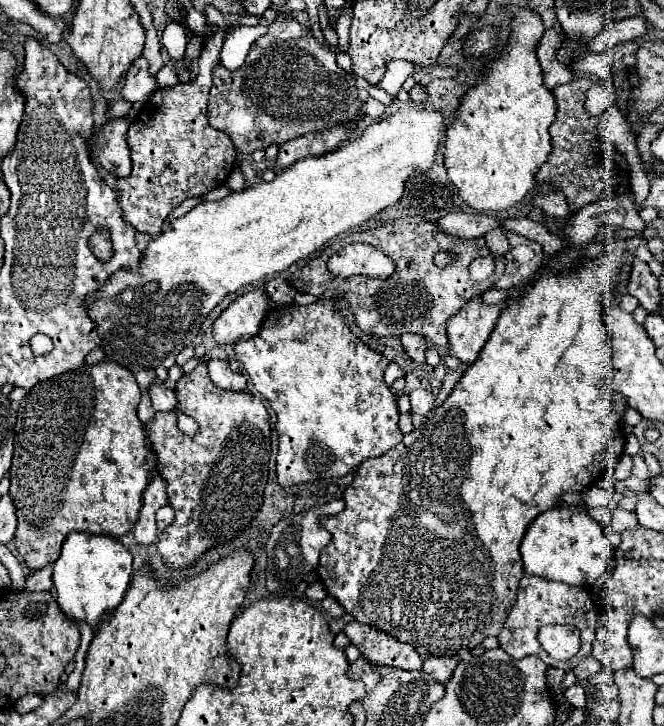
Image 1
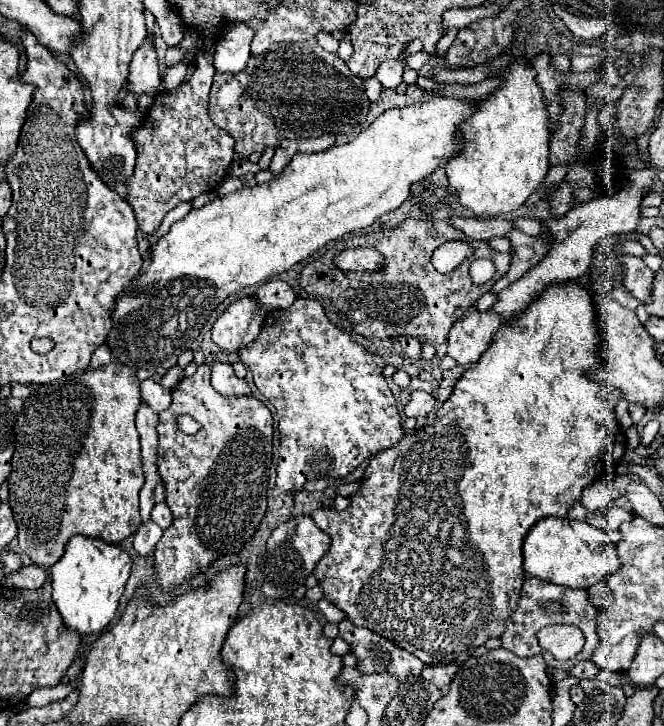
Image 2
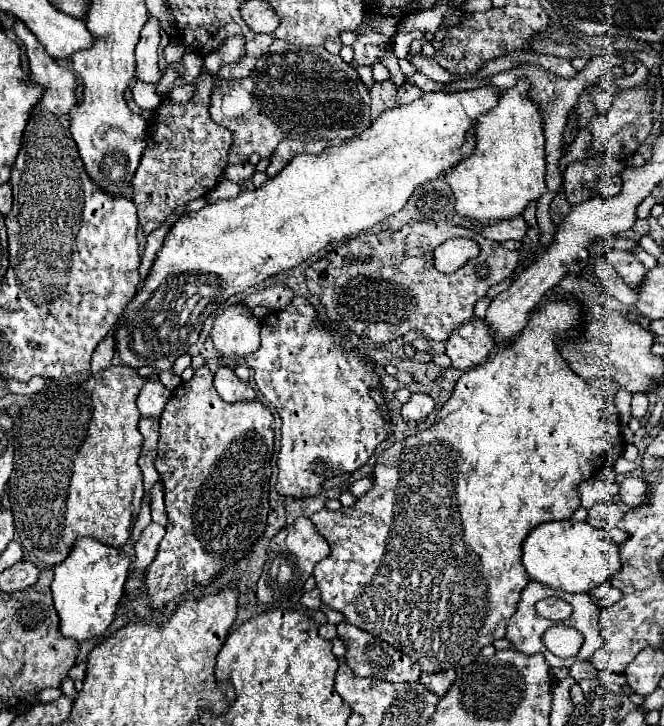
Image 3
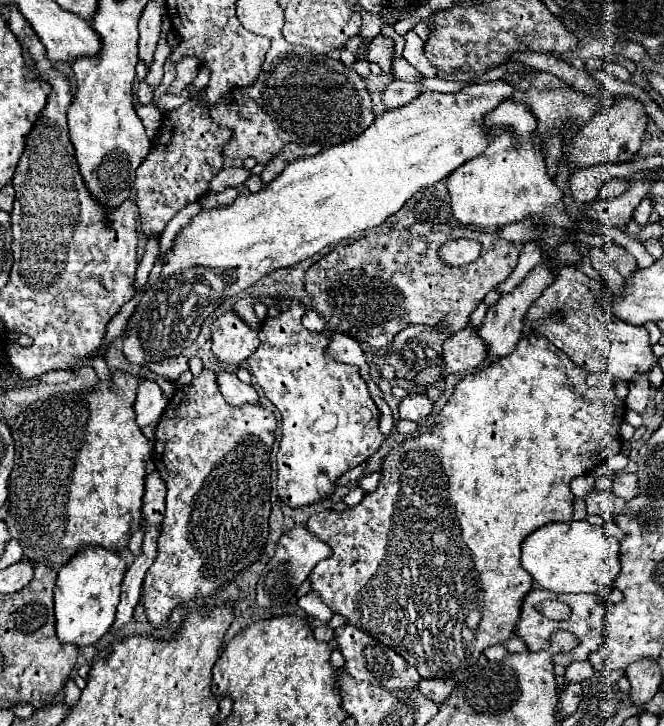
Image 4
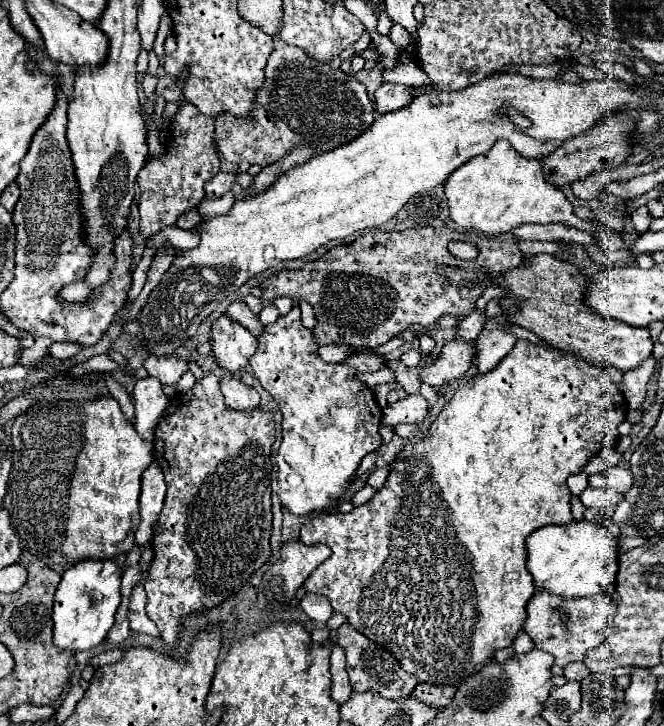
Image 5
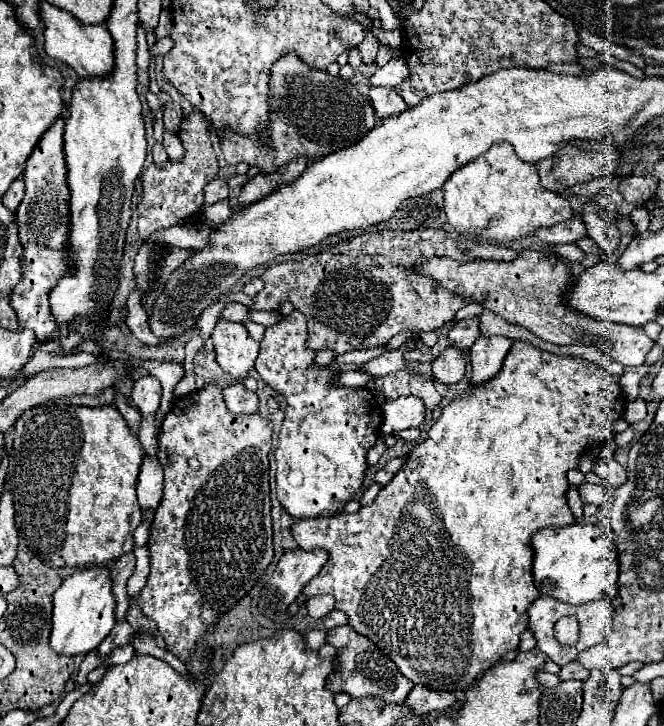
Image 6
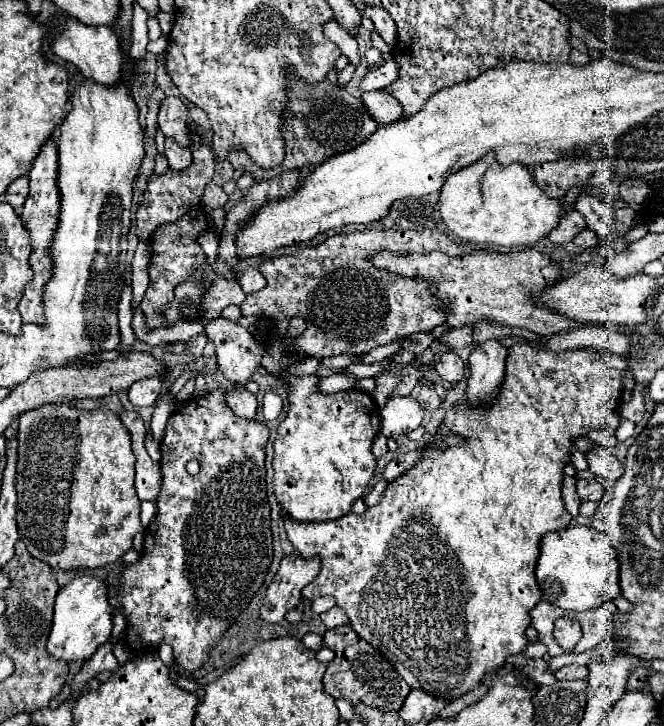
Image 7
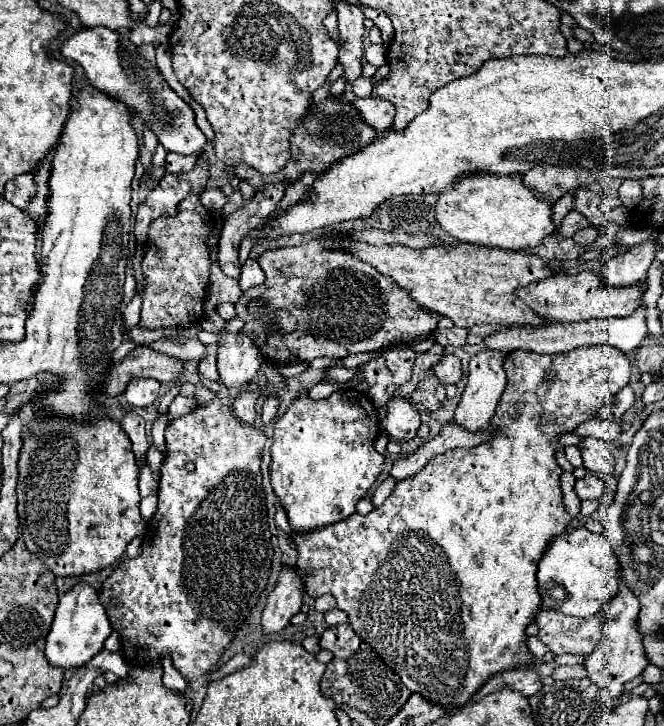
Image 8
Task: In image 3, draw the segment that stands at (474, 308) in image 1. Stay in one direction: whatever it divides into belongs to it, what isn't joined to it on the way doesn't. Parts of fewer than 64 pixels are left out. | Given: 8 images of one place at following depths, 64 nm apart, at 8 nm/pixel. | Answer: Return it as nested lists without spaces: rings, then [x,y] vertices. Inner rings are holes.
[[[472,318],[450,334],[446,340],[446,354],[450,356],[454,368],[470,370],[482,364],[494,346],[496,342],[486,320]]]

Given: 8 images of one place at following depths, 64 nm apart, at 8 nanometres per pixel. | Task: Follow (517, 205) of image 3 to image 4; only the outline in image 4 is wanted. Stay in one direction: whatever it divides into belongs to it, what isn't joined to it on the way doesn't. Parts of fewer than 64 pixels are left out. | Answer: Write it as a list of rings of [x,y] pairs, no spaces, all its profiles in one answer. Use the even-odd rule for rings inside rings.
[[[506,98],[496,110],[484,116],[484,132],[486,128],[488,132],[500,130],[502,134],[492,134],[484,154],[464,162],[446,178],[454,218],[462,224],[472,224],[488,232],[496,232],[504,224],[526,220],[530,214],[534,214],[542,218],[542,222],[552,222],[570,230],[574,220],[566,216],[562,192],[546,174],[538,122],[530,108]],[[512,140],[518,140],[518,146],[512,146]]]

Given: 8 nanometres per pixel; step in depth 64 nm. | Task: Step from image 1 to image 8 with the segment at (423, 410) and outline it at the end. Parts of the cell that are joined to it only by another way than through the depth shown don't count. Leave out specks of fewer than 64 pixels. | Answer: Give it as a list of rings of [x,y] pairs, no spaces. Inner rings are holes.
[[[392,398],[386,404],[386,418],[382,420],[382,428],[394,440],[410,440],[416,436],[420,426],[420,414],[414,404],[406,398]]]

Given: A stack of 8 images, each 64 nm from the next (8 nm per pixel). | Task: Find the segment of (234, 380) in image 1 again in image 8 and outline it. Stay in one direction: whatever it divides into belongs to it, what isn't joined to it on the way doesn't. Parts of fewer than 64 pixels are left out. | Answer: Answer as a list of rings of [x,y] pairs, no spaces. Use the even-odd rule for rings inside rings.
[[[240,392],[240,394],[234,398],[234,402],[232,402],[234,414],[236,414],[240,420],[252,424],[254,418],[256,418],[256,410],[254,410],[256,400],[258,400],[258,394],[256,394],[256,392]]]

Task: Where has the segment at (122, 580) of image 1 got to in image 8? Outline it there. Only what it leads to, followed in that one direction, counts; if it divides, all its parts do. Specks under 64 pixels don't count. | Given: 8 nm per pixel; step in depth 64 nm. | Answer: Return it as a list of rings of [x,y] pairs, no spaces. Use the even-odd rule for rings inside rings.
[[[76,584],[58,600],[56,616],[46,636],[46,658],[50,664],[64,670],[80,668],[104,648],[104,642],[110,636],[110,632],[112,626],[106,616],[106,608],[100,604],[100,592],[90,584]]]

